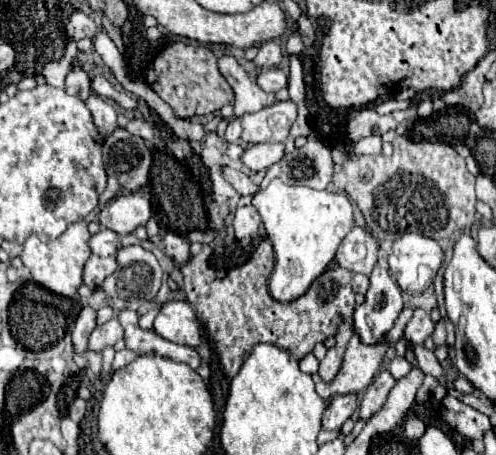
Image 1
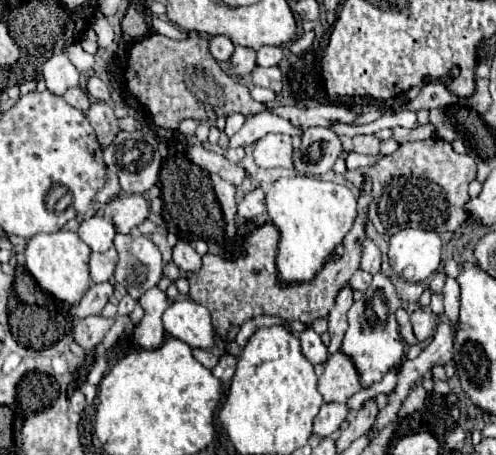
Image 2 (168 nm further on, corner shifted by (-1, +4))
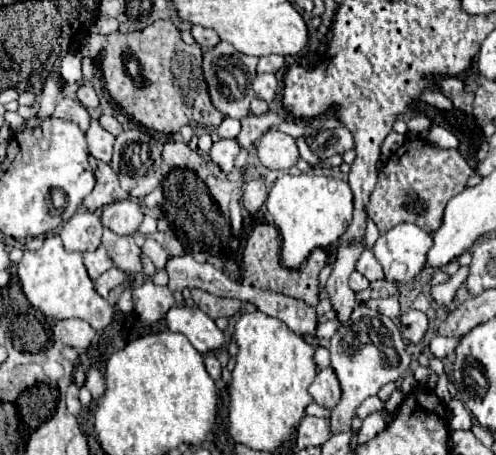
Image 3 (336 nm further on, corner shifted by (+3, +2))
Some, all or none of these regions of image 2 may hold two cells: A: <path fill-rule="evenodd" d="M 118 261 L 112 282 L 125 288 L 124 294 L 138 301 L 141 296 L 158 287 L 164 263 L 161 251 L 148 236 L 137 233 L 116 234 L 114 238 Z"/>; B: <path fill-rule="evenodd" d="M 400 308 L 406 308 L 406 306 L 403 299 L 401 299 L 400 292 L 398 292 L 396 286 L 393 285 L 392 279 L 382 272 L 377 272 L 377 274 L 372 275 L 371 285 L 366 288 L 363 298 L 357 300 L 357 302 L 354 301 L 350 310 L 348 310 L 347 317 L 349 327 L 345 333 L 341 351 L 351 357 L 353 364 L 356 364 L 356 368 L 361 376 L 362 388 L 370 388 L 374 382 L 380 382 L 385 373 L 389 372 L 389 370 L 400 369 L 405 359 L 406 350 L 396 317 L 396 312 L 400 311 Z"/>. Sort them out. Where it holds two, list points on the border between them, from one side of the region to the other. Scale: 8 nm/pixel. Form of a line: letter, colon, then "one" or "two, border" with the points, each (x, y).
A: one
B: one

